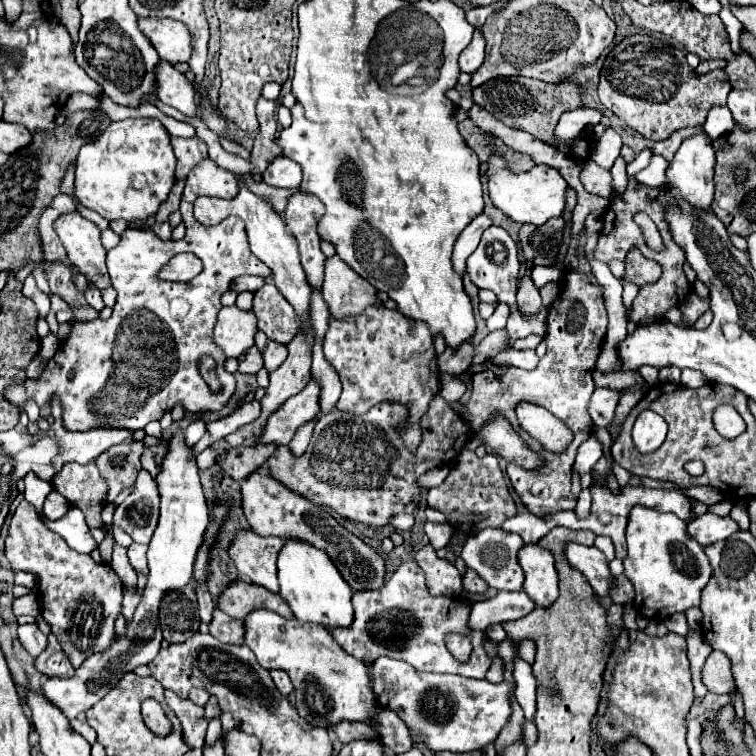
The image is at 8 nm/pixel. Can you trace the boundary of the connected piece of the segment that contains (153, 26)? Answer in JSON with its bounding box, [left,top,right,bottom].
[138,18,192,64]

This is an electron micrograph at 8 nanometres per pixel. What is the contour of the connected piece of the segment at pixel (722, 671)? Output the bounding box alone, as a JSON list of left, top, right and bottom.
[702,650,736,694]

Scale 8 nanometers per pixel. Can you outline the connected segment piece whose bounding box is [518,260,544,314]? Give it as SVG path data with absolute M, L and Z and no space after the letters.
M534 260L526 262L526 274L520 280L520 288L518 288L518 308L522 310L522 314L534 314L538 310L542 310L542 300L538 294L538 288L532 282L532 268L534 268Z

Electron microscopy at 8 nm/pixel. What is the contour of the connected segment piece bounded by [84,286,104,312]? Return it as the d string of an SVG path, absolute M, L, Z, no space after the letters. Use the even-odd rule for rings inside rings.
M90 286L90 290L86 290L84 296L86 296L88 304L90 304L92 308L96 308L98 312L104 308L104 302L102 302L102 296L100 296L100 290L96 290L94 286Z

